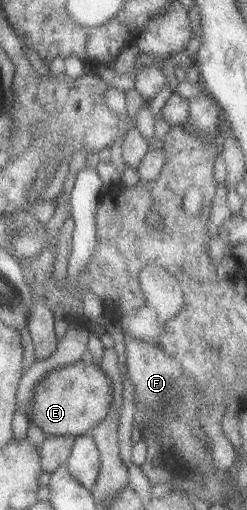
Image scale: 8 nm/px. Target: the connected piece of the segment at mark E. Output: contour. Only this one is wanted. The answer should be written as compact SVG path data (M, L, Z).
M87 359L78 360L40 377L32 390L33 423L48 436L76 438L89 434L109 414L112 399L110 379Z

